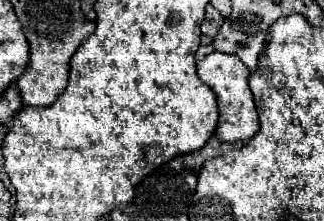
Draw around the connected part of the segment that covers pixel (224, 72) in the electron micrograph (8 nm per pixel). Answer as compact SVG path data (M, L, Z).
M213 51L205 59L197 63L197 75L205 85L213 89L217 95L219 103L219 125L215 137L221 141L249 141L257 131L259 131L259 117L257 117L257 107L253 101L253 93L247 85L249 81L249 69L237 59L237 55L227 55L227 53L217 53Z

